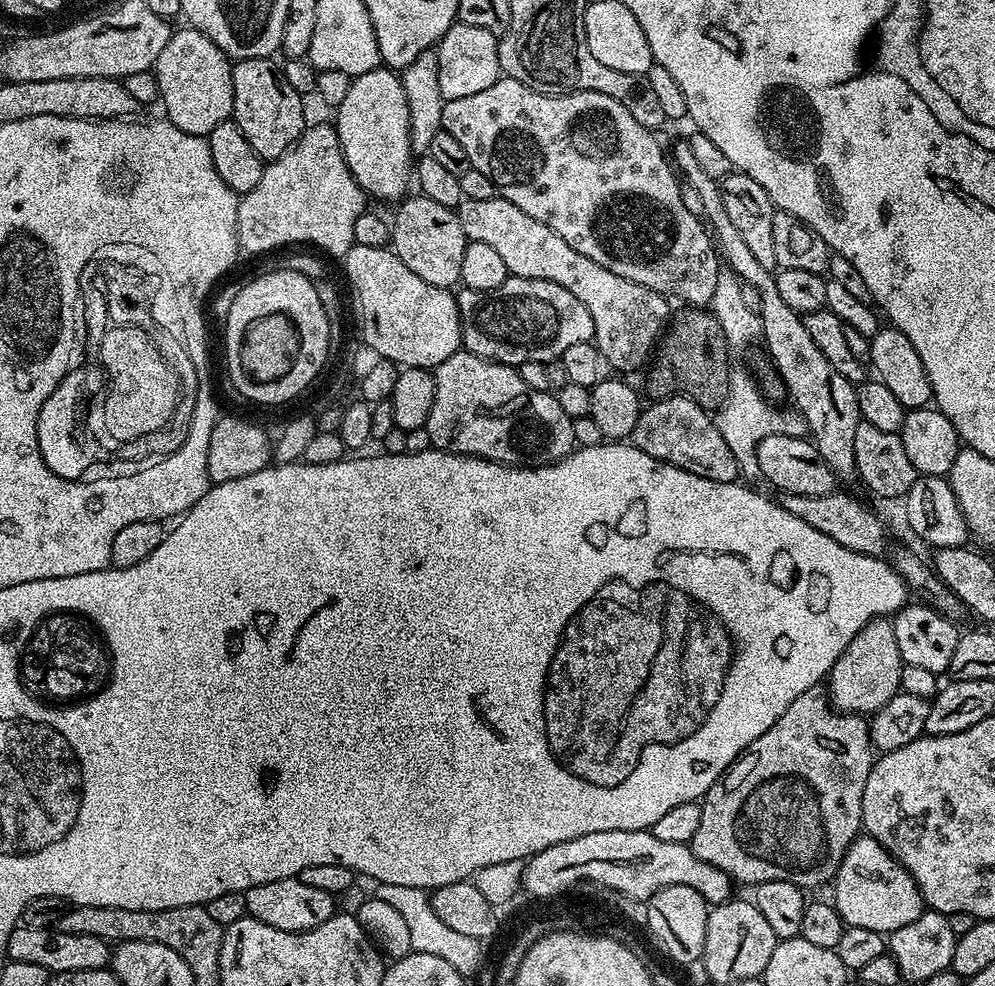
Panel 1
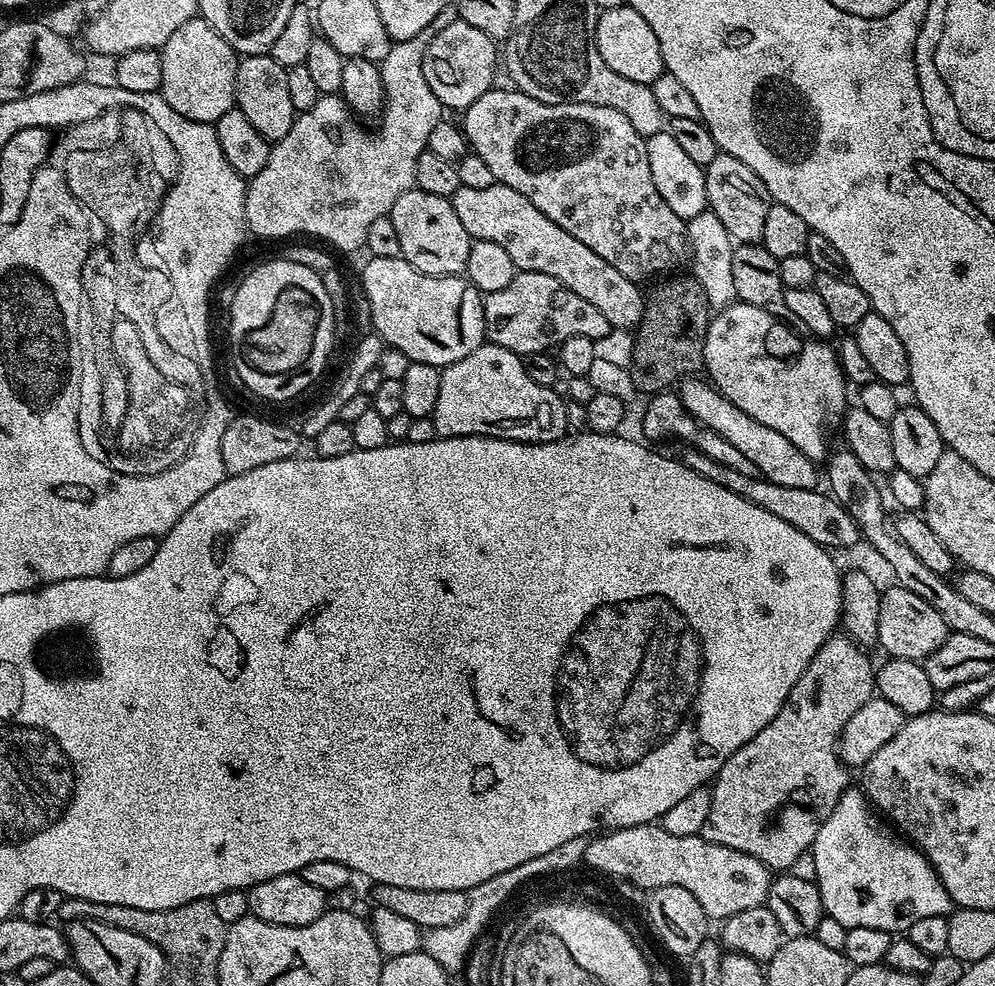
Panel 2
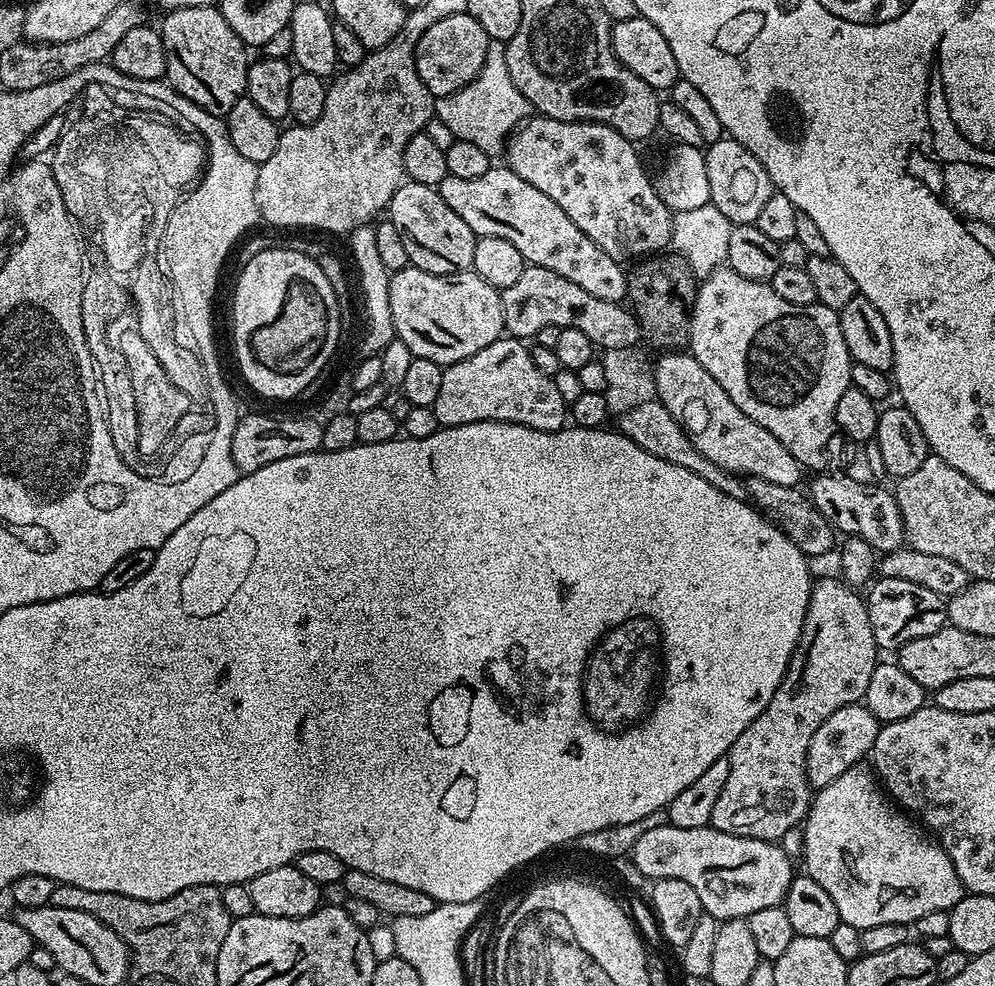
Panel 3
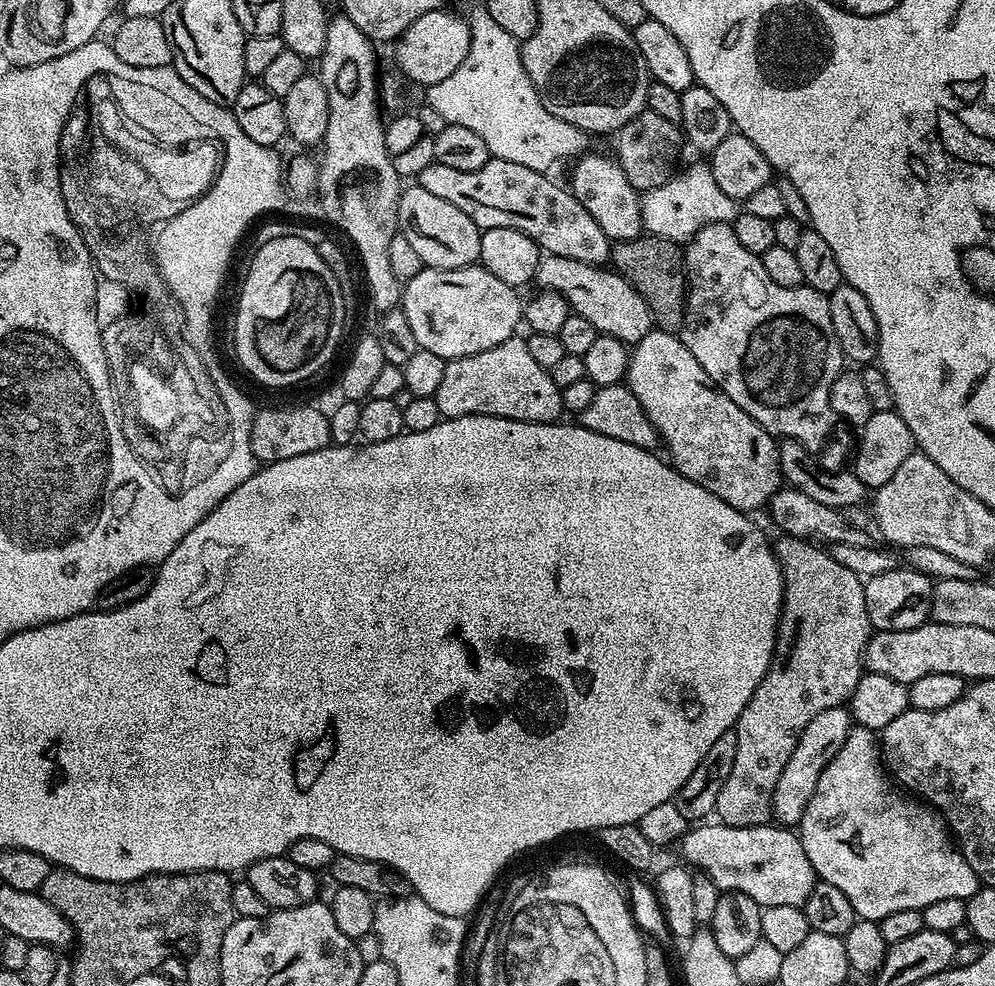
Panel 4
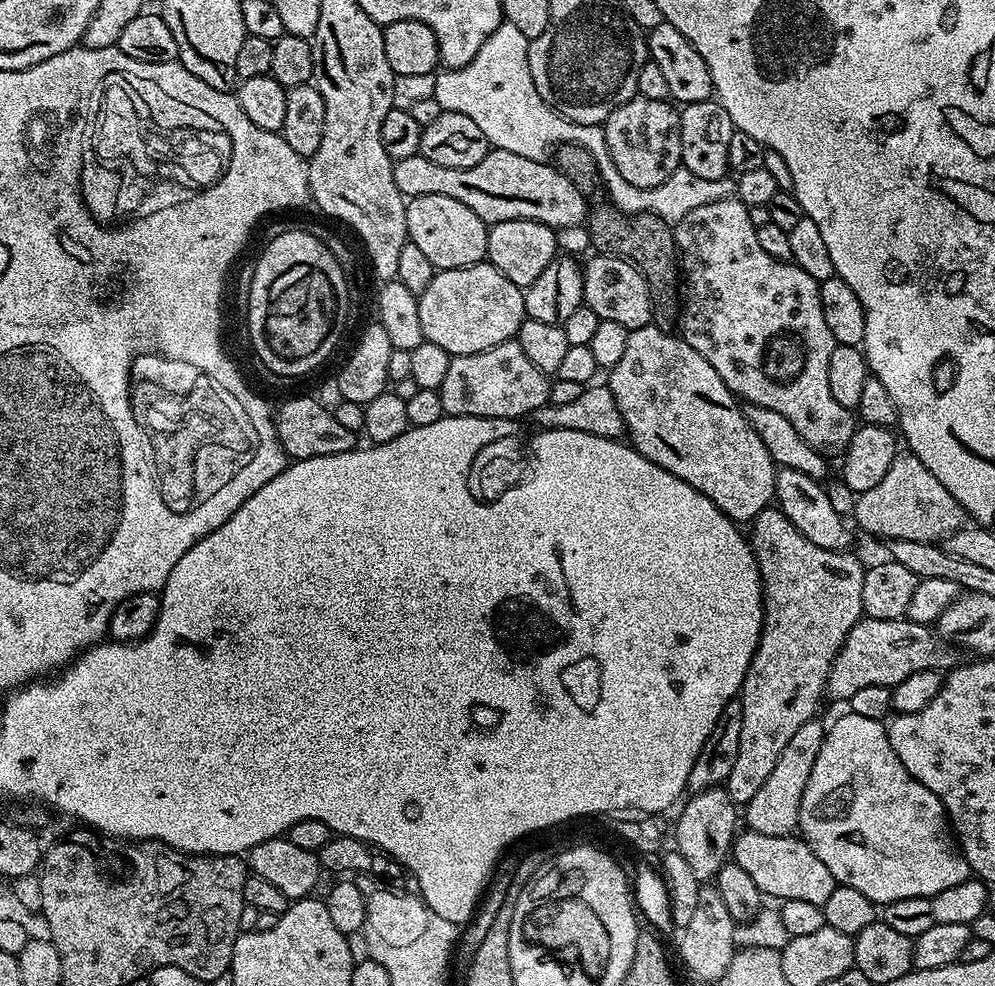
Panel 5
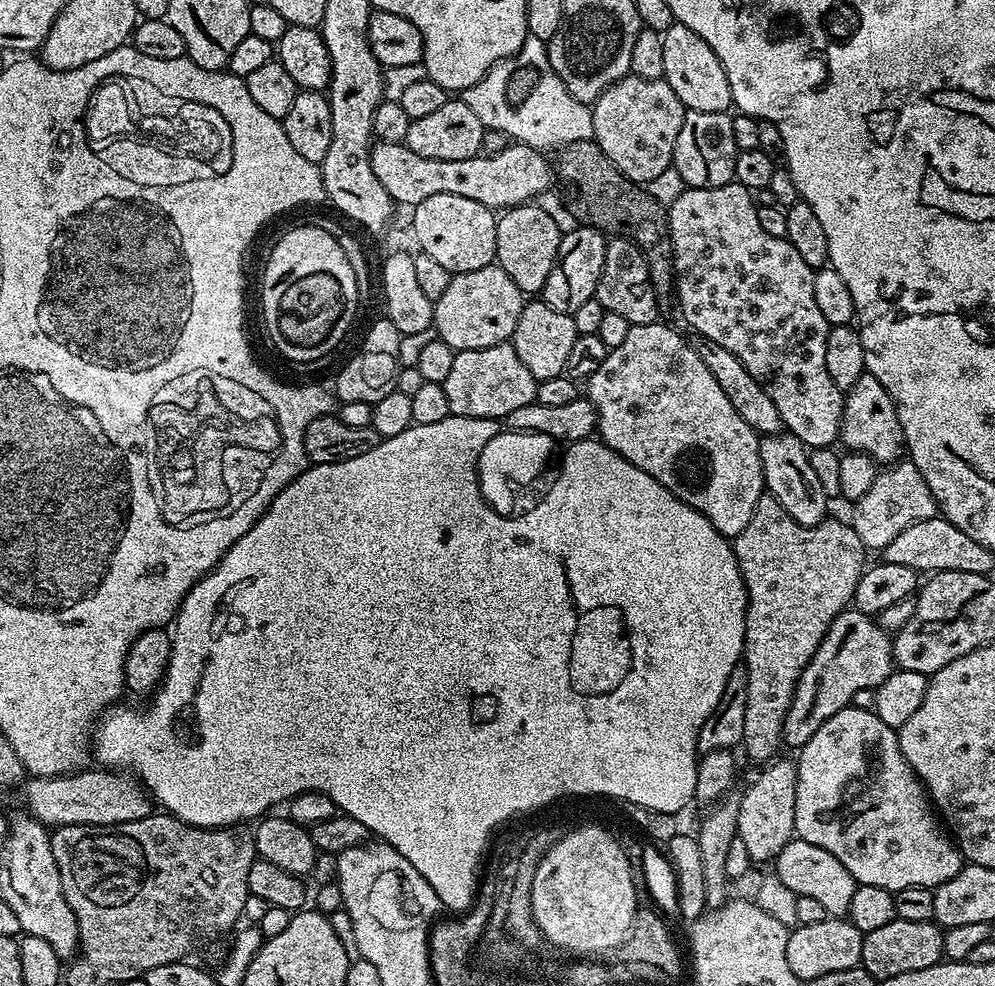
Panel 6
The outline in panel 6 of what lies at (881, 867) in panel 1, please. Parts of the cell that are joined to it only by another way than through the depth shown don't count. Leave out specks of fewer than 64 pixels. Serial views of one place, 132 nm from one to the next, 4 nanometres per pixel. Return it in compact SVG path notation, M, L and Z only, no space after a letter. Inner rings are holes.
M853 706L838 710L834 718L826 718L822 726L818 726L818 731L810 742L806 742L804 747L799 749L800 760L795 761L796 766L796 797L794 798L794 822L796 823L795 835L799 839L810 842L814 846L822 846L822 850L830 850L846 870L856 880L857 885L882 886L882 890L895 893L898 890L906 890L910 886L922 886L935 890L940 884L950 882L954 874L958 874L962 867L962 857L960 849L956 847L953 837L946 831L941 817L938 815L925 787L920 783L920 778L916 772L906 762L906 758L900 749L900 738L897 729L886 726L882 718L878 718L875 711L858 709Z

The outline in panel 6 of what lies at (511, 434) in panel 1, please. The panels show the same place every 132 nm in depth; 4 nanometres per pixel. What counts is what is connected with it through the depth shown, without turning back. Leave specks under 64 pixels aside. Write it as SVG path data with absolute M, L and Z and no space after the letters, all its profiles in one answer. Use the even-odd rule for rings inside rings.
M512 343L486 346L482 350L462 350L456 353L449 376L444 383L446 398L454 416L490 418L503 421L521 406L536 403L538 381L522 363Z

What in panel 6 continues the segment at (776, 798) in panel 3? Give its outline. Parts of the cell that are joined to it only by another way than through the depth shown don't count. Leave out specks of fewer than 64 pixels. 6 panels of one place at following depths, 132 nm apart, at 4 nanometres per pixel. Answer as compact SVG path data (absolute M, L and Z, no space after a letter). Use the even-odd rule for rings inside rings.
M763 495L750 514L750 522L742 534L734 537L738 570L748 591L746 610L746 638L742 667L748 671L746 682L746 726L742 726L742 749L752 760L768 762L782 748L784 723L794 698L794 690L802 670L814 658L814 650L822 642L830 622L852 604L852 595L864 573L866 549L862 538L852 528L851 523L826 518L818 526L802 526L782 510L773 496Z

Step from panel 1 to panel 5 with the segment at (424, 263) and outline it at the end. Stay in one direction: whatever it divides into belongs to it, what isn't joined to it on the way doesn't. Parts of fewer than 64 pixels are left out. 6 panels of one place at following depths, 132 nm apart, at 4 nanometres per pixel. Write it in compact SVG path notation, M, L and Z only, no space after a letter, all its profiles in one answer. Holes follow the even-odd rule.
M422 194L413 196L406 204L408 239L438 270L465 268L479 264L488 254L488 229L470 206L458 202L458 198L446 198L446 194Z

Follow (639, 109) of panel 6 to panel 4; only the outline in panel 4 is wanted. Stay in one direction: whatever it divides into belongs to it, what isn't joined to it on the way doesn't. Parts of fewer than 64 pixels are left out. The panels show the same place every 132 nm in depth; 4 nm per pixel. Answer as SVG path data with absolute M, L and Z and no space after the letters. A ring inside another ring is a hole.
M643 111L637 114L626 126L622 126L615 133L616 152L615 159L622 166L630 186L643 194L662 186L671 180L677 171L676 163L680 160L680 147L685 147L686 137L680 124L662 118L662 114Z

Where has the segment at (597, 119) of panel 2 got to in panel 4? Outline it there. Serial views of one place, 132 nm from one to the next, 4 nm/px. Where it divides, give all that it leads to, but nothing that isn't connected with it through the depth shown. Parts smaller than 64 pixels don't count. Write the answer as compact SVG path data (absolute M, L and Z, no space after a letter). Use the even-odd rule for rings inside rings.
M584 154L575 161L572 168L572 184L570 191L582 206L586 206L586 214L602 226L609 241L619 242L622 240L633 240L641 235L642 223L640 221L640 197L641 193L630 186L622 166L611 155L592 156Z

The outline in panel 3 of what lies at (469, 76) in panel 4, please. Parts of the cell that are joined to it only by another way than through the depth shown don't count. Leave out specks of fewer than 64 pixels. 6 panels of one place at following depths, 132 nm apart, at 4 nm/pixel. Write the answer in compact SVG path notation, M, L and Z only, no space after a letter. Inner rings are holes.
M500 42L489 43L486 50L486 62L482 62L482 70L455 96L441 96L435 101L435 119L446 122L451 132L456 133L457 140L474 142L490 157L499 157L505 151L508 137L529 119L530 105L528 99L514 86L514 78L510 78L510 70L506 70L505 45Z

